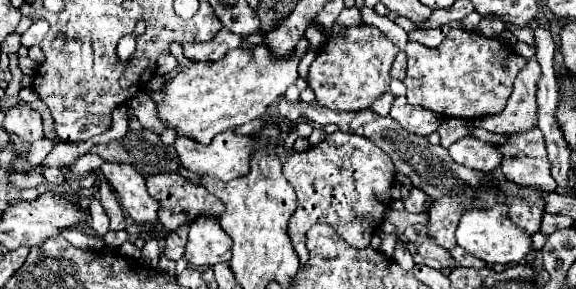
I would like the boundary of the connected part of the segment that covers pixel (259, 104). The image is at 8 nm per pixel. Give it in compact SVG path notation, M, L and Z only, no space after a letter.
M306 38L300 40L294 54L290 54L288 58L282 58L282 60L272 58L272 54L268 52L268 48L264 44L252 46L252 48L254 48L254 54L250 54L250 48L236 48L236 50L226 52L222 60L194 62L192 66L184 68L174 80L166 82L166 86L164 86L164 102L156 104L156 112L158 112L160 120L166 124L166 128L174 128L176 136L186 136L186 138L192 138L198 144L206 146L206 144L212 142L212 138L218 132L248 124L254 118L262 118L266 108L274 100L280 100L288 86L296 84L296 80L298 80L298 64L300 64L300 58L310 48L310 42Z

